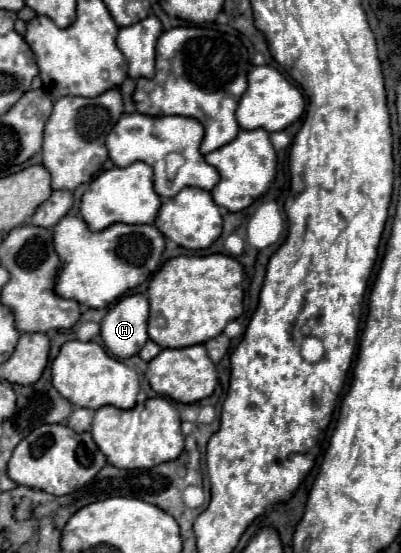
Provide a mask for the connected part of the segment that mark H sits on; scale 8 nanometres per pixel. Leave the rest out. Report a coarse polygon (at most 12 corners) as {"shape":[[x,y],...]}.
{"shape":[[122,297],[102,321],[116,357],[148,341],[148,299]]}

